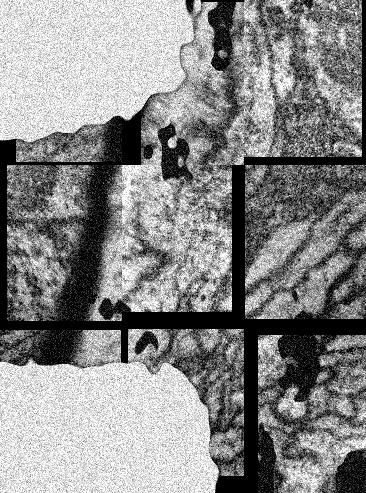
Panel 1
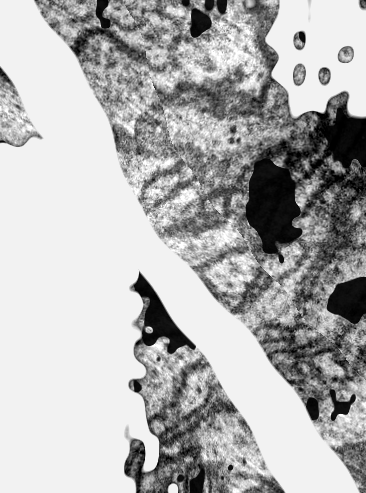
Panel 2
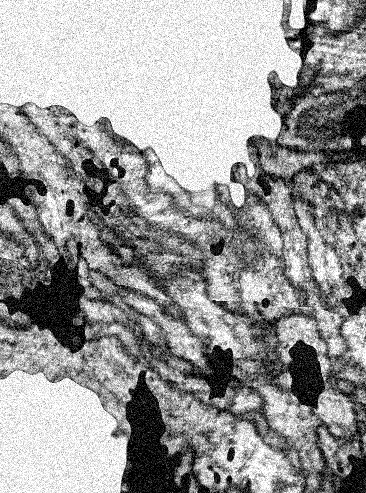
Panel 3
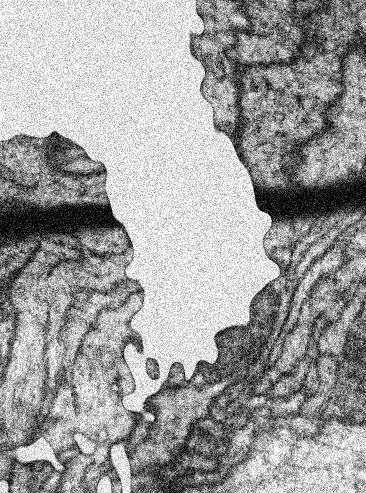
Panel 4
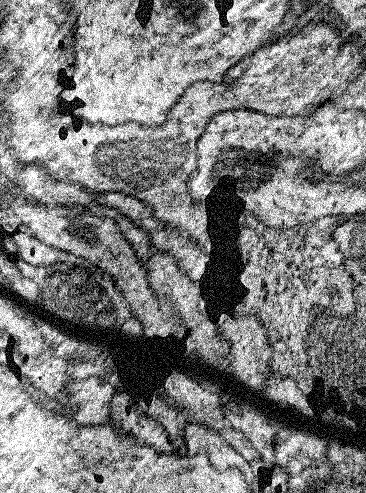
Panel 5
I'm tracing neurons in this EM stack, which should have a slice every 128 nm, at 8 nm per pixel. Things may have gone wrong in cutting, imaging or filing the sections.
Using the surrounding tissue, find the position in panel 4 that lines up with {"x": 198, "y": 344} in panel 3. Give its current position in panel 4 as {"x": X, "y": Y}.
{"x": 188, "y": 423}

